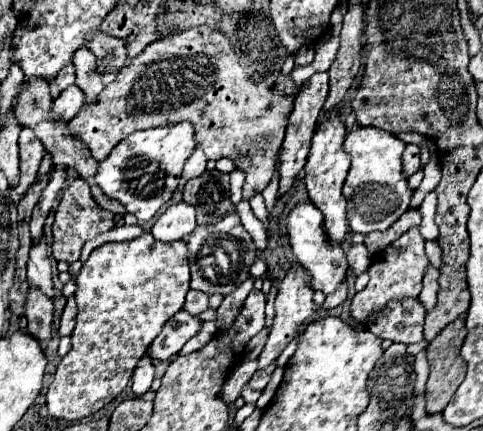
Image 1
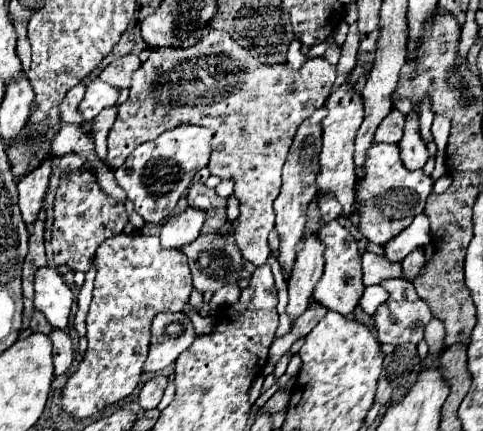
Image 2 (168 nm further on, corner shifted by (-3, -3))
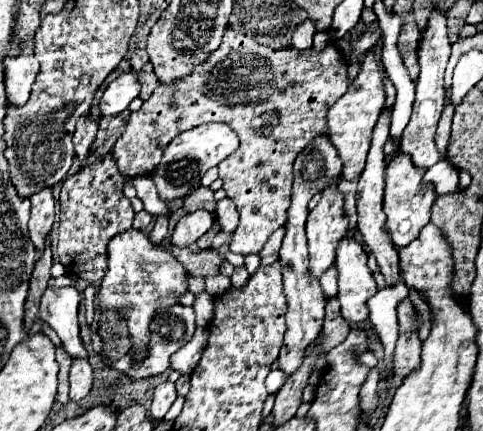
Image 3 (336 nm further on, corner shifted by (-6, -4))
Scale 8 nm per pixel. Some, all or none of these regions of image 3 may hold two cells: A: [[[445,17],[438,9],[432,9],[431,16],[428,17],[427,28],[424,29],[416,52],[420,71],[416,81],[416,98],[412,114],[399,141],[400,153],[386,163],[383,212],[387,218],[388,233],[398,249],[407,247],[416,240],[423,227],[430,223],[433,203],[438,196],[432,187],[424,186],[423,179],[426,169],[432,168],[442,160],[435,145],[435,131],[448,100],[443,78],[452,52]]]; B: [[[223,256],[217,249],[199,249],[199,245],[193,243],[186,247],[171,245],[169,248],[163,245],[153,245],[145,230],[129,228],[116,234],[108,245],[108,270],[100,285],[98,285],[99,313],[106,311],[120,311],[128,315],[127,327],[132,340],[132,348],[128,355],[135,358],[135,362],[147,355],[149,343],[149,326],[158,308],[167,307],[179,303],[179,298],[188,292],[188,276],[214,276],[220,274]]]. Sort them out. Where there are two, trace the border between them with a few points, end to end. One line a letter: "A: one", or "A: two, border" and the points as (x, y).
A: two, border (400, 153), (405, 153), (416, 165), (425, 169)
B: two, border (168, 248), (170, 254), (188, 275)

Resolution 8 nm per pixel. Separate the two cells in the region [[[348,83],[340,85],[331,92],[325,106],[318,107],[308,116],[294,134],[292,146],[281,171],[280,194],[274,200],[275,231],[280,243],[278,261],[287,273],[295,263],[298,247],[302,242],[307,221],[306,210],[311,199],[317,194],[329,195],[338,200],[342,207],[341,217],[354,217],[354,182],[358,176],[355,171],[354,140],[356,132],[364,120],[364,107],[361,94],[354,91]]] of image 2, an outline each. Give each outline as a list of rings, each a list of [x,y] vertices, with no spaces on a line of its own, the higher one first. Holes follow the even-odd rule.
[[[348,83],[340,85],[331,92],[325,106],[328,114],[322,119],[322,147],[319,156],[320,169],[316,174],[317,194],[329,195],[338,200],[342,207],[341,217],[354,217],[353,203],[355,203],[354,182],[358,176],[355,171],[354,140],[356,132],[364,120],[364,107],[361,94],[354,91]]]
[[[326,106],[318,107],[308,116],[294,134],[292,146],[281,171],[280,194],[274,200],[275,231],[280,243],[278,261],[287,273],[291,272],[295,263],[298,247],[302,242],[303,231],[307,221],[306,210],[311,199],[317,195],[316,174],[319,172],[319,156],[322,147],[322,119],[328,114]]]

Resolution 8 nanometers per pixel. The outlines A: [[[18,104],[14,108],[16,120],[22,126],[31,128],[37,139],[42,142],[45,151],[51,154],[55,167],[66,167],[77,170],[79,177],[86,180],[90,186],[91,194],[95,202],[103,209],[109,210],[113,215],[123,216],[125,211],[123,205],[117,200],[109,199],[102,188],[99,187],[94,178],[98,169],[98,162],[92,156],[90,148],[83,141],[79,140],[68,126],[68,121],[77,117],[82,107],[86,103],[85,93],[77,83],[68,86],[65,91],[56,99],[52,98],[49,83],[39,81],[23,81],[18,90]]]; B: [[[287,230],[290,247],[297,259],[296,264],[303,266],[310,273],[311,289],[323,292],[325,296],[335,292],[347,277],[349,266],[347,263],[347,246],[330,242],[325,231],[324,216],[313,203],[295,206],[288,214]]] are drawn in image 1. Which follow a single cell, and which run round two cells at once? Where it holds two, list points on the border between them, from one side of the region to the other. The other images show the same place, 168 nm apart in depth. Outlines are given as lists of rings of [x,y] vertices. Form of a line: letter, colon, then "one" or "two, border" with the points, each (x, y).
A: two, border (54, 99), (51, 103), (51, 109), (67, 121)
B: one

